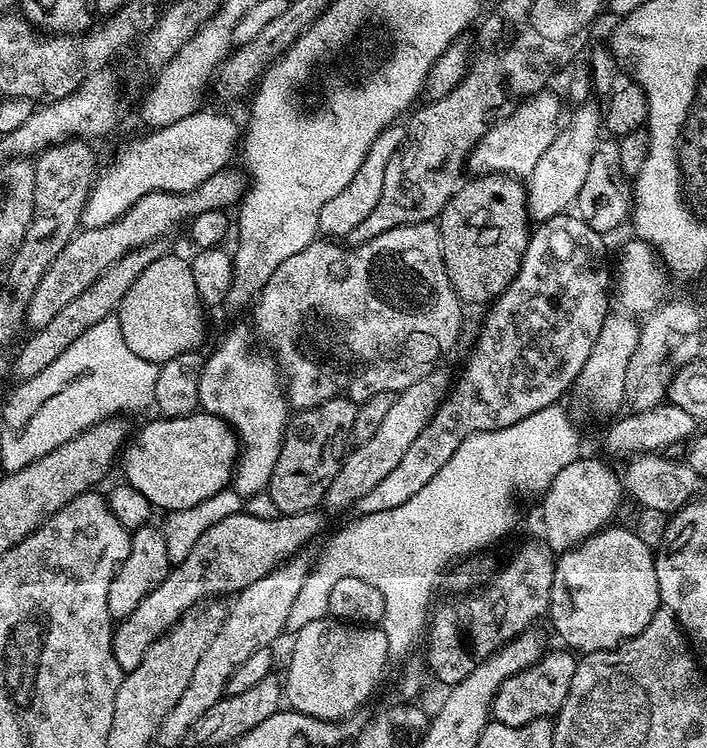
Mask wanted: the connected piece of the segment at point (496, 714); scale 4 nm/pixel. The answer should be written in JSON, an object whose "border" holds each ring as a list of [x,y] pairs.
{"border":[[[545,651],[538,662],[526,666],[514,678],[506,678],[494,694],[491,719],[502,726],[526,726],[526,722],[555,717],[570,694],[570,682],[574,682],[577,657],[571,651]]]}

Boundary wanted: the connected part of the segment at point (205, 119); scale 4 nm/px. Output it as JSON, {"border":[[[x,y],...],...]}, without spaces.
{"border":[[[199,110],[170,126],[153,129],[146,136],[124,145],[106,167],[104,165],[93,181],[91,193],[83,208],[81,225],[98,229],[109,225],[131,205],[150,192],[192,192],[210,174],[223,171],[228,157],[239,143],[240,130],[224,114]]]}

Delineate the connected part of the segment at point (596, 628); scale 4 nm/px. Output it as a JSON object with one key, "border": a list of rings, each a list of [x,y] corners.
{"border":[[[609,526],[595,532],[571,548],[569,552],[557,555],[554,570],[552,597],[548,603],[552,628],[560,635],[565,649],[576,654],[601,652],[607,648],[617,648],[625,640],[634,638],[650,626],[650,618],[662,607],[658,590],[658,574],[653,549],[636,532],[628,528]]]}

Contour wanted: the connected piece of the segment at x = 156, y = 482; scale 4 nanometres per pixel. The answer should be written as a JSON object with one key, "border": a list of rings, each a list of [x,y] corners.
{"border":[[[197,410],[190,416],[155,419],[142,425],[136,437],[134,432],[122,449],[123,479],[143,494],[153,509],[161,508],[164,514],[190,510],[231,485],[241,447],[236,431],[221,416]]]}

